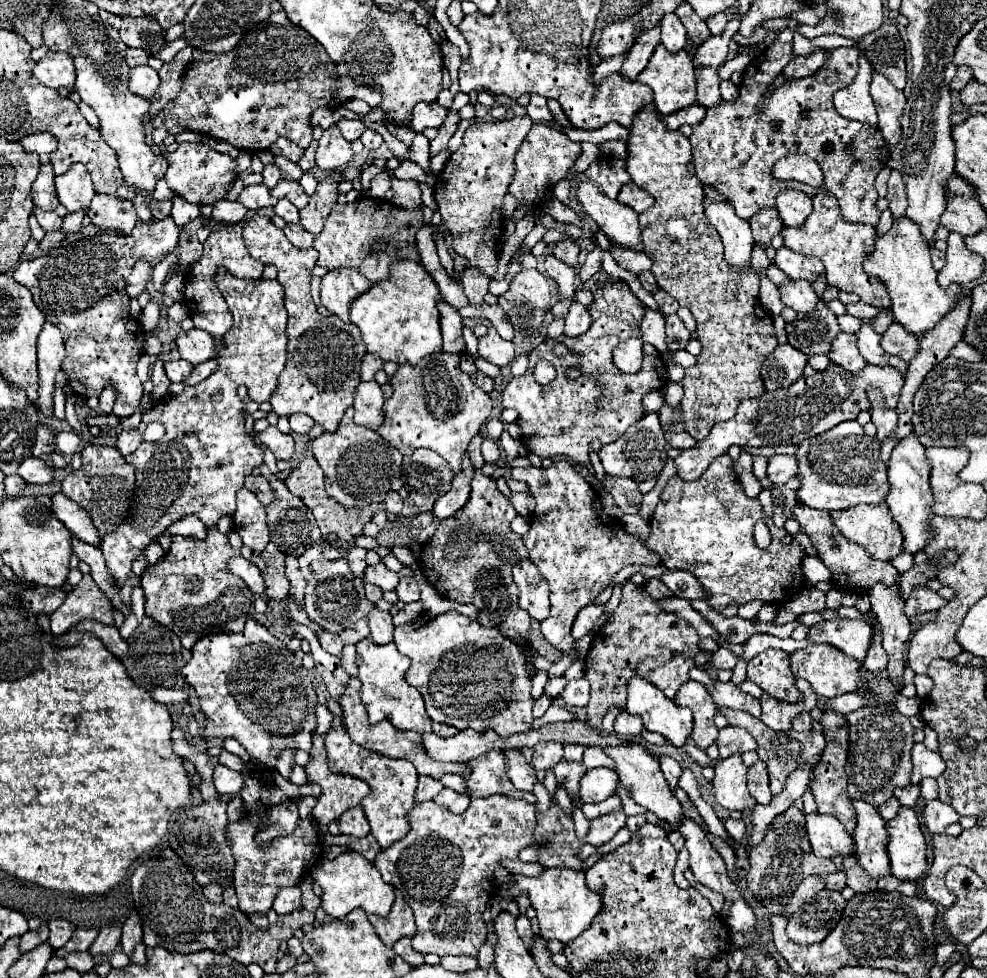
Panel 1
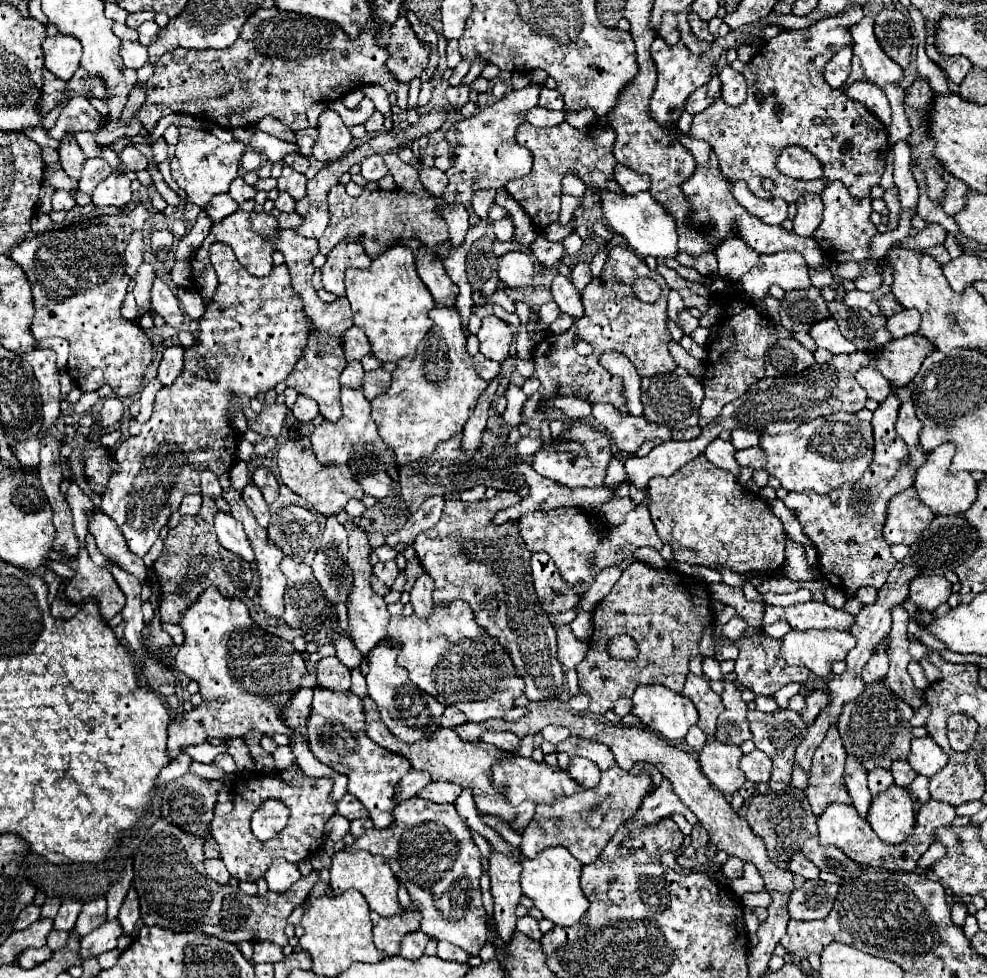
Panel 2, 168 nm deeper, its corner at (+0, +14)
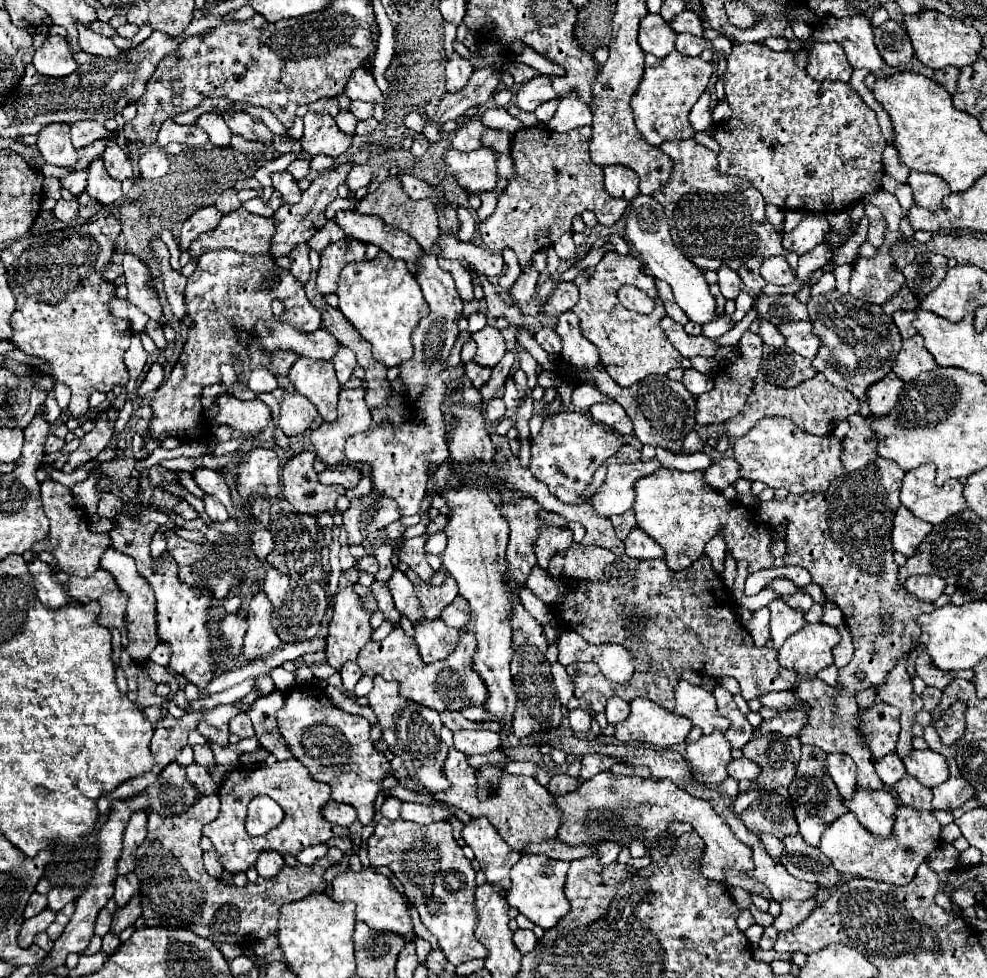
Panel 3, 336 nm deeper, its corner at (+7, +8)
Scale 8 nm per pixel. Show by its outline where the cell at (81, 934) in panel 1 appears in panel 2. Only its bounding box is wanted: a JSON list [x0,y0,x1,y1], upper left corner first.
[74,897,106,937]

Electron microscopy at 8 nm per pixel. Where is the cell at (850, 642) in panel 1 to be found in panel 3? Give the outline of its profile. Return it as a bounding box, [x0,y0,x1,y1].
[767,599,807,651]

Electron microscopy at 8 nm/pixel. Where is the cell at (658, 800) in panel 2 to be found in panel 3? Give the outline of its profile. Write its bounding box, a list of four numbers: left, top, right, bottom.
[595,843,621,867]

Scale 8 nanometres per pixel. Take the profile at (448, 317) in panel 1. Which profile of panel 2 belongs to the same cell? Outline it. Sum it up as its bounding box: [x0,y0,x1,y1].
[416,251,458,307]

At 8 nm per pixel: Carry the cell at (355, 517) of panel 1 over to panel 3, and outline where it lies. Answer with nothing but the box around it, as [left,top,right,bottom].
[283,451,343,515]

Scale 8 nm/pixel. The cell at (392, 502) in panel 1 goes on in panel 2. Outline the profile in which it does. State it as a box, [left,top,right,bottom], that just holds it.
[356,473,394,499]

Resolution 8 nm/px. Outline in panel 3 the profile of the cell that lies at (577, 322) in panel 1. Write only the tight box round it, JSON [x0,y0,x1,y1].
[535,327,561,353]

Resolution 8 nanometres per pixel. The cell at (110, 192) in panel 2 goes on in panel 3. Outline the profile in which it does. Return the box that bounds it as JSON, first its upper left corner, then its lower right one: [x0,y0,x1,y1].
[87,155,121,205]

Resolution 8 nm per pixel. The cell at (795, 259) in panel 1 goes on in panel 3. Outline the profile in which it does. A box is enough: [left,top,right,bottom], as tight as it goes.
[651,139,787,271]

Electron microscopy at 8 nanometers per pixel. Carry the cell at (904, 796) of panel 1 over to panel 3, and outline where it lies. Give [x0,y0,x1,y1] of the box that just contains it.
[875,753,905,787]

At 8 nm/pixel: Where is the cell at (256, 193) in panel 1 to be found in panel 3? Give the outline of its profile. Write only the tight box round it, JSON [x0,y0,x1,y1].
[215,189,241,215]

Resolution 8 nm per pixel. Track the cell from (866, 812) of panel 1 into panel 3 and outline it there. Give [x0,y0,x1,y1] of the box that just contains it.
[827,753,857,799]

